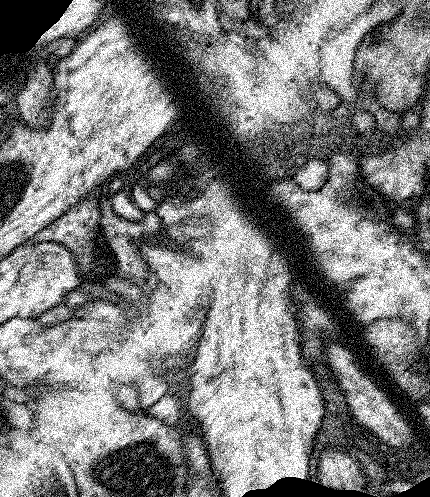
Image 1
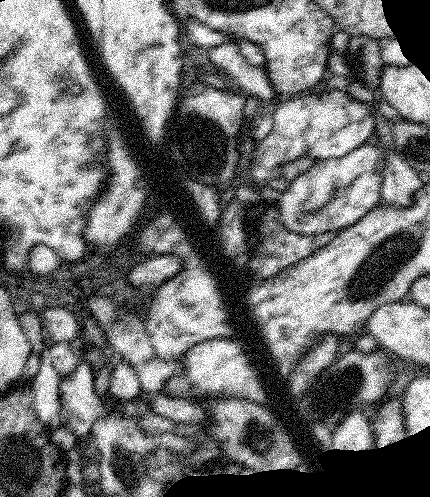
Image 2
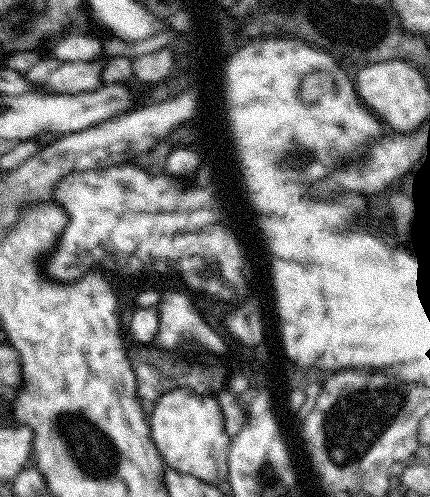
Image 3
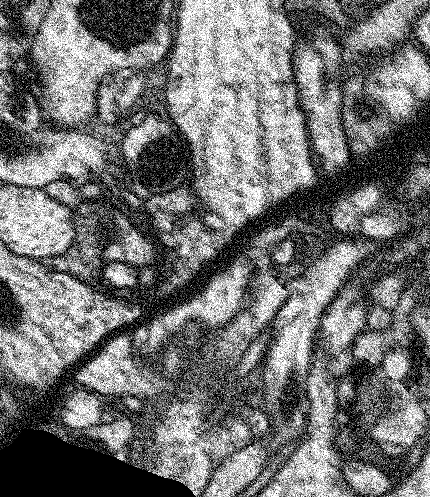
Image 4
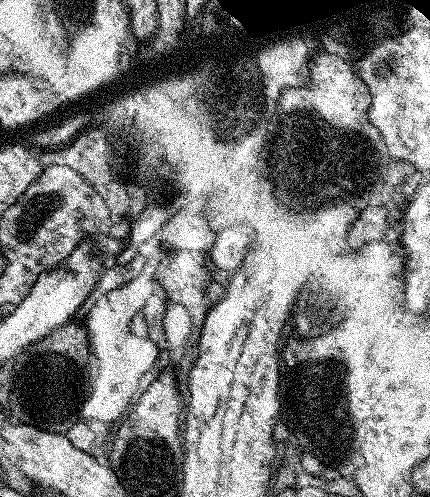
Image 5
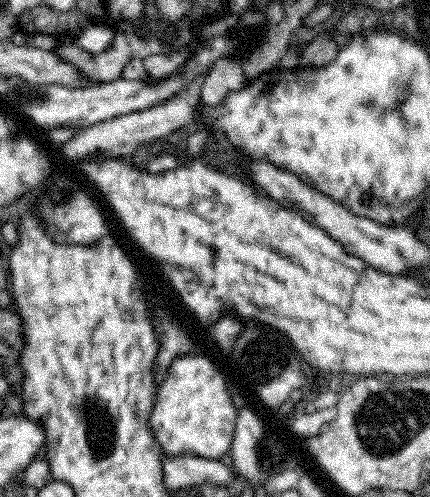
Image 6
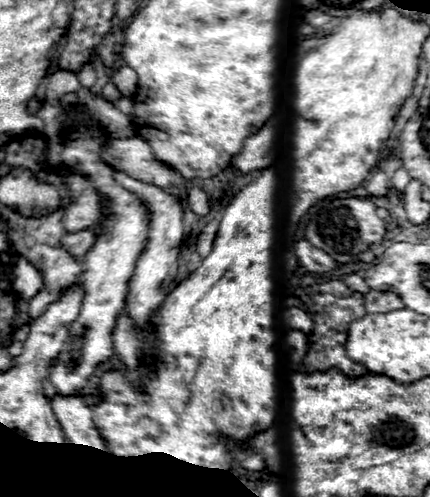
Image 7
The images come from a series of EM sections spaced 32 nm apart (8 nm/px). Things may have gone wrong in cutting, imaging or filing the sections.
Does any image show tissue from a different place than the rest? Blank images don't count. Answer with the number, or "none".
5

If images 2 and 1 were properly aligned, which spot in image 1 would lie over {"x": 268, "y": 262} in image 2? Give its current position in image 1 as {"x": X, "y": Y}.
{"x": 86, "y": 216}

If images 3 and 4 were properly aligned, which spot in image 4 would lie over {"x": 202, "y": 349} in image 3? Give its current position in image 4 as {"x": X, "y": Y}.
{"x": 109, "y": 225}

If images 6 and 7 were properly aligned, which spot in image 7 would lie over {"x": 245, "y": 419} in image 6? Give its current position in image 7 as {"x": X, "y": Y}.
{"x": 419, "y": 304}

